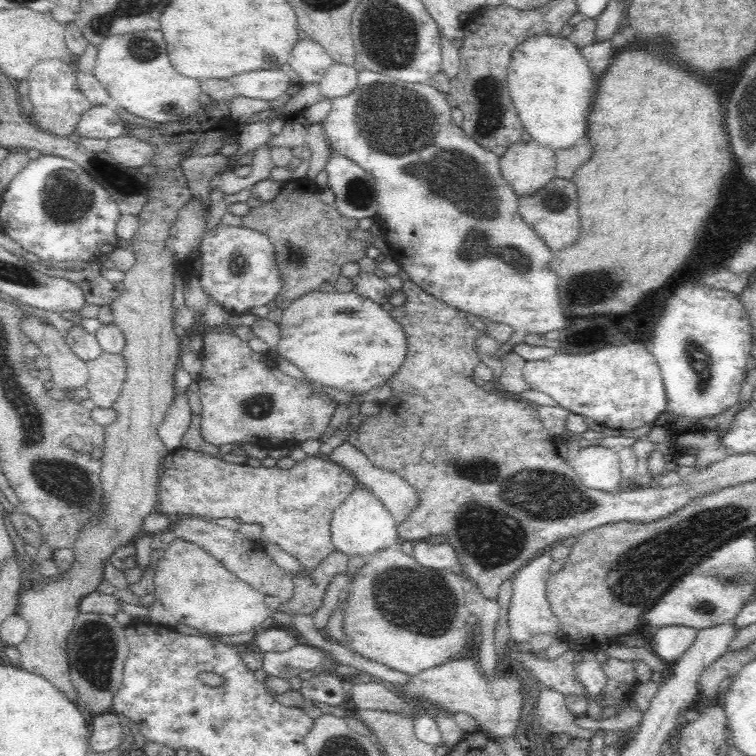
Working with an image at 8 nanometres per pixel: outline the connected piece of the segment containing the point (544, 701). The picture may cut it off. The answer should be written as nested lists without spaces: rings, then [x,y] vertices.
[[[542,688],[536,718],[542,726],[542,730],[550,732],[552,736],[558,732],[572,734],[572,740],[574,738],[588,738],[590,740],[594,736],[594,732],[584,730],[584,728],[576,728],[572,724],[574,714],[566,708],[566,696],[552,690],[552,688]]]

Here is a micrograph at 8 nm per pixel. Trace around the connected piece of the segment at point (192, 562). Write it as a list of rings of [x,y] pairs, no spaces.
[[[176,540],[168,548],[156,566],[154,596],[162,600],[162,608],[172,616],[204,634],[238,636],[252,630],[262,630],[262,624],[272,618],[272,610],[266,606],[266,596],[256,592],[248,582],[236,578],[214,556],[188,540]]]

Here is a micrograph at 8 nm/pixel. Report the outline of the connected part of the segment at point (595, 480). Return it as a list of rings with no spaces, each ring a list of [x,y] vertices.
[[[586,446],[578,450],[578,454],[568,460],[568,464],[586,488],[618,494],[622,482],[620,460],[618,454],[606,446]]]

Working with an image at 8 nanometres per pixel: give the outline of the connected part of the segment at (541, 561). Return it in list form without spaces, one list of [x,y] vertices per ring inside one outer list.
[[[544,550],[514,574],[512,596],[510,596],[510,606],[508,606],[508,628],[510,628],[512,644],[516,644],[516,646],[522,642],[530,642],[530,638],[534,638],[538,634],[552,634],[556,638],[560,636],[560,630],[558,630],[560,622],[552,614],[552,610],[544,598],[546,582],[552,576],[552,572],[550,572],[552,564],[554,564],[554,560],[552,560],[550,550]]]

